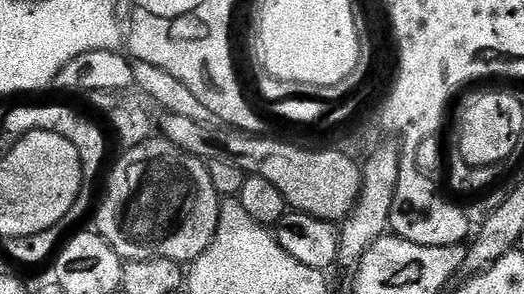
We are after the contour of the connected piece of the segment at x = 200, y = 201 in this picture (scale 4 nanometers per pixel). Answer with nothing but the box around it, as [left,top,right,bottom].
[98,137,223,265]

